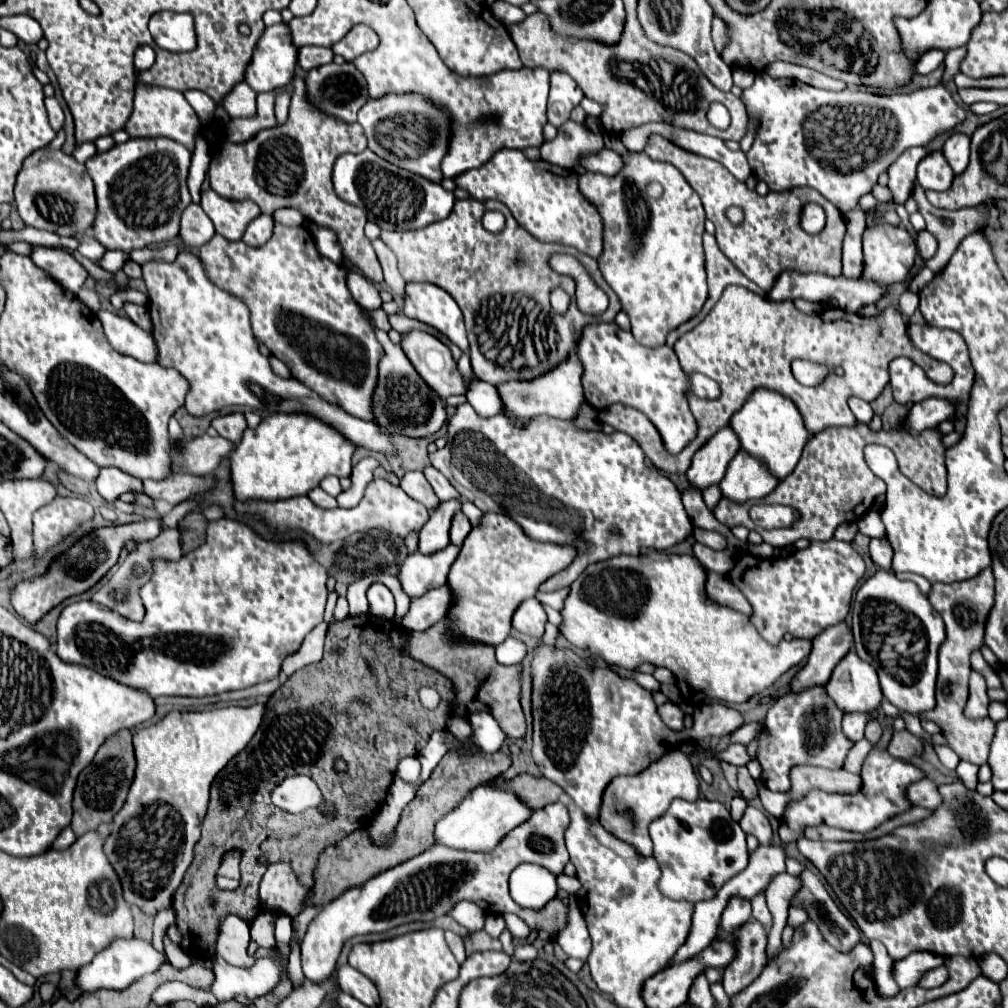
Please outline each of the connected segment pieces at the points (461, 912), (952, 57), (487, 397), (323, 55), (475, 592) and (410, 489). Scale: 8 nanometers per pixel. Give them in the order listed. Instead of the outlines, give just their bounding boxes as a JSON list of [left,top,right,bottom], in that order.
[[450,901,486,933],[942,47,966,81],[466,379,502,418],[298,45,334,71],[448,515,576,645],[400,471,440,511]]

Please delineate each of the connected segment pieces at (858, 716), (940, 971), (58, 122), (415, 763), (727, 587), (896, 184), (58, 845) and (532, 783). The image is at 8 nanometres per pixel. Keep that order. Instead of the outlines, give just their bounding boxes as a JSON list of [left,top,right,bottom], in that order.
[[842,711,880,741],[920,965,948,989],[46,99,64,131],[396,757,420,791],[706,571,752,617],[888,147,930,203],[54,827,76,849],[504,775,564,809]]

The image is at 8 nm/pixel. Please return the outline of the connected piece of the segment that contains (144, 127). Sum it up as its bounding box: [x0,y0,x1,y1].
[126,83,202,149]

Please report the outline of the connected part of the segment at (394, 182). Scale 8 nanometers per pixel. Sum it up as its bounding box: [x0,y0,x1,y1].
[334,149,454,231]

